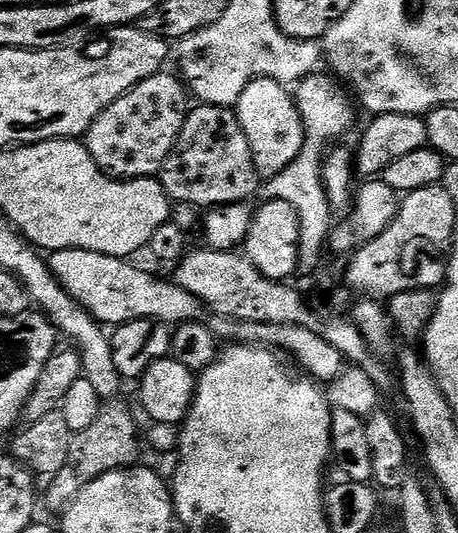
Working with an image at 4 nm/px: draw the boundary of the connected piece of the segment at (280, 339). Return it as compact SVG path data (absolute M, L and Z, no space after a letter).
M212 316L209 319L207 319L206 325L216 335L217 339L231 340L236 344L267 344L269 347L287 355L307 377L317 383L333 382L345 368L346 363L342 352L338 352L338 348L334 348L334 344L330 344L330 340L322 340L322 336L318 336L318 332L310 332L310 328L305 326L272 324L270 322L236 322L233 318L221 316Z

